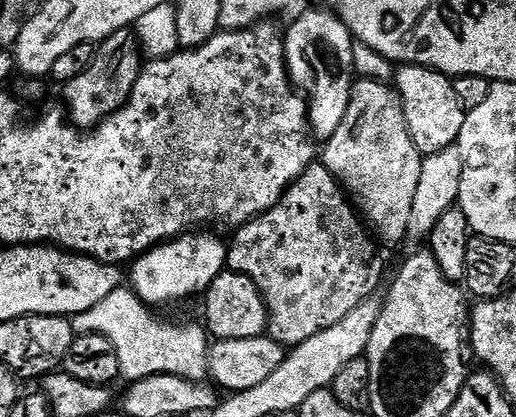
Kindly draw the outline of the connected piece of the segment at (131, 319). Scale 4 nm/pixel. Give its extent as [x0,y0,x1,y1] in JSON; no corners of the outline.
[71,286,210,382]

